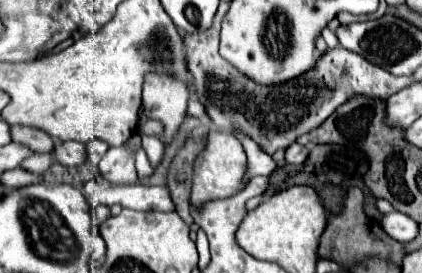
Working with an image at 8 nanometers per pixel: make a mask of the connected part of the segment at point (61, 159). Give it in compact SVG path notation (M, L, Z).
M57 142L51 154L63 166L77 166L83 164L87 158L85 144L81 142Z

